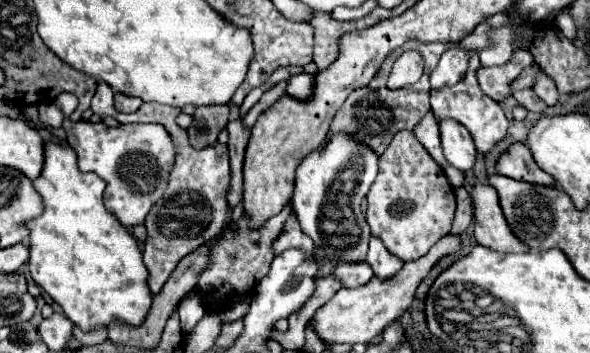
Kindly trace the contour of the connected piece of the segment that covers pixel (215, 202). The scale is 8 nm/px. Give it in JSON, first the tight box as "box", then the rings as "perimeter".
{"box":[91,82,231,292],"perimeter":[[[99,82],[99,88],[91,100],[91,110],[97,116],[113,116],[121,124],[123,122],[157,122],[169,132],[169,136],[175,144],[177,156],[175,156],[175,164],[169,172],[167,192],[163,194],[163,198],[159,198],[155,202],[155,206],[151,208],[151,212],[147,214],[147,220],[145,220],[147,238],[145,238],[145,246],[143,246],[143,262],[149,270],[151,292],[159,292],[159,288],[163,288],[163,284],[169,280],[169,276],[175,270],[175,266],[179,264],[179,260],[183,256],[191,254],[193,250],[197,250],[207,240],[211,240],[223,228],[223,222],[229,216],[229,208],[227,208],[227,200],[225,200],[225,194],[229,188],[229,178],[231,178],[227,146],[217,142],[203,150],[191,148],[187,142],[187,132],[183,128],[179,128],[175,122],[175,118],[181,110],[173,108],[173,106],[149,102],[149,104],[143,104],[133,114],[117,112],[113,108],[113,90],[103,82]]]}

